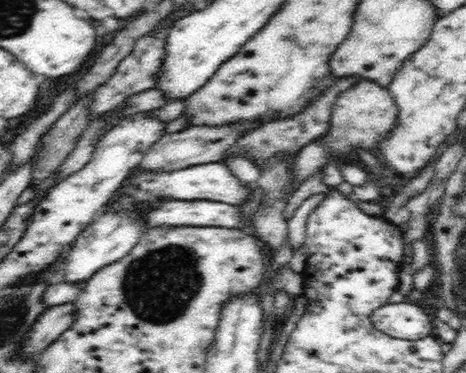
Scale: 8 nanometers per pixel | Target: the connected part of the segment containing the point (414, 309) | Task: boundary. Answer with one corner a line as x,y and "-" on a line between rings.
413,302
382,305
374,309
370,318
376,329
399,340
416,342
434,336
432,315

